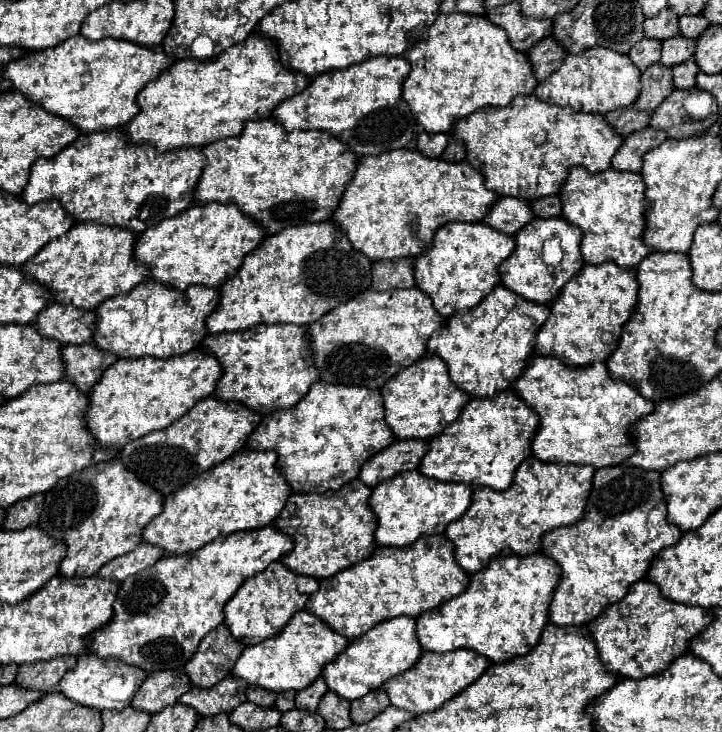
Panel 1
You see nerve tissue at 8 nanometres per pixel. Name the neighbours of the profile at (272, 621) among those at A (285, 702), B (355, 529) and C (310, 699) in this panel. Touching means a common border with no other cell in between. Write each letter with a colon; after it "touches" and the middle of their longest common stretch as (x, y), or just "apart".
A: apart
B: touches (298, 573)
C: apart

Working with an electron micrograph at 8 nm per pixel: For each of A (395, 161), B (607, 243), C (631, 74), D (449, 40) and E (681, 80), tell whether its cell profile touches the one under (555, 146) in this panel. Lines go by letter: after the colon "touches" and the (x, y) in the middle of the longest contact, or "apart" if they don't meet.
A: touches (482, 178)
B: touches (585, 170)
C: touches (566, 105)
D: touches (488, 106)
E: apart

